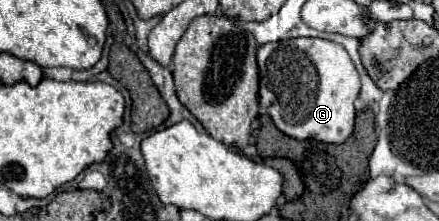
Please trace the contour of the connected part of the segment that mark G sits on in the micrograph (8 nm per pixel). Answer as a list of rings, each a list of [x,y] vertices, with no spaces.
[[[284,39],[276,43],[264,43],[258,47],[258,71],[260,91],[258,103],[272,117],[274,125],[288,137],[294,139],[316,139],[322,143],[344,143],[354,129],[354,99],[360,91],[360,77],[354,69],[348,53],[342,45],[326,39]]]

